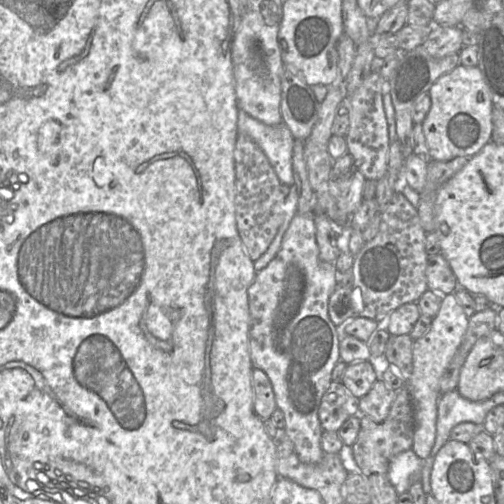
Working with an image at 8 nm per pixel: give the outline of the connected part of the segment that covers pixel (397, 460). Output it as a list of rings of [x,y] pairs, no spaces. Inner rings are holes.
[[[413,450],[396,455],[389,464],[388,477],[398,494],[408,492],[415,480],[421,480],[423,460]]]

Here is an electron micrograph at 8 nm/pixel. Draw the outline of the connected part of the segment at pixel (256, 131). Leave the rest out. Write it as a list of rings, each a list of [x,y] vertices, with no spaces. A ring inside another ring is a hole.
[[[238,109],[238,133],[247,135],[262,149],[281,183],[287,186],[294,184],[292,154],[295,139],[283,121],[277,125],[266,125]]]

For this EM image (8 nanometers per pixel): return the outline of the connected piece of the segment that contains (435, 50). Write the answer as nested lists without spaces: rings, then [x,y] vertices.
[[[432,24],[428,28],[428,35],[423,49],[434,57],[441,58],[451,53],[458,53],[463,47],[462,27]]]

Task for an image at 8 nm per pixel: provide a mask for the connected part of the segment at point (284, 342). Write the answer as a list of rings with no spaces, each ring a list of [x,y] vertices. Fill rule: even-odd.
[[[297,213],[291,219],[284,235],[280,250],[277,255],[267,264],[265,268],[256,272],[253,283],[248,290],[248,306],[250,313],[249,349],[253,368],[262,369],[268,376],[274,391],[275,401],[278,409],[283,412],[285,419],[285,435],[291,439],[298,458],[307,464],[319,463],[324,455],[321,447],[321,436],[323,429],[319,420],[319,406],[323,395],[329,388],[332,380],[332,371],[336,363],[341,360],[339,343],[341,335],[344,334],[344,324],[336,326],[330,319],[328,313],[329,297],[337,286],[337,271],[334,263],[327,263],[320,259],[319,247],[316,241],[316,229],[313,213]]]

